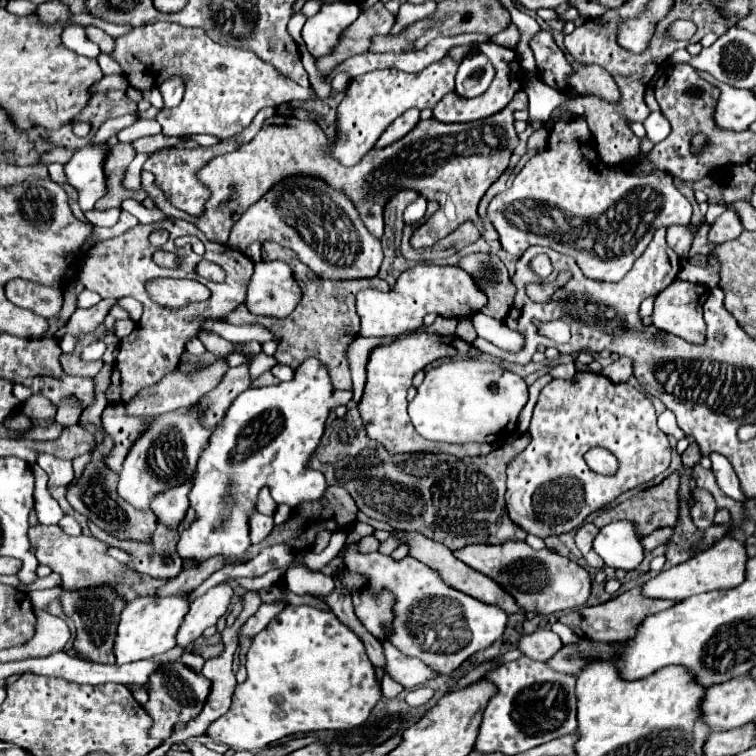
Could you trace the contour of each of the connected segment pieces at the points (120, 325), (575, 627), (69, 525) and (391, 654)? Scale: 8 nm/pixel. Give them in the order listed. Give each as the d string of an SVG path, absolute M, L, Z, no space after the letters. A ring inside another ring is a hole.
M130 319L117 320L114 324L114 330L116 335L122 339L128 336L135 328L135 323Z
M634 587L630 591L624 591L622 595L594 605L594 607L580 607L576 611L570 611L566 615L562 615L558 621L568 625L578 637L586 637L586 639L596 639L596 641L626 641L636 633L636 627L644 621L644 617L654 615L658 611L664 611L668 607L672 607L674 601L662 601L662 599L646 599L640 593L640 587Z
M64 515L62 519L60 519L60 523L58 523L62 529L64 529L64 533L68 533L68 535L82 535L82 527L78 525L78 521L74 519L74 517L70 517L70 515Z
M380 641L380 643L382 643L382 649L384 649L384 657L386 657L384 673L390 675L394 681L398 681L402 687L412 689L412 687L426 683L428 679L436 677L436 673L432 673L424 663L402 655L388 641Z

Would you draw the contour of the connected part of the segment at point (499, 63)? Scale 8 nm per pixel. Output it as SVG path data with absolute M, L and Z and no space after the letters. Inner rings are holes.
M476 41L476 45L458 45L458 47L452 47L448 51L448 57L454 59L456 63L460 63L468 53L472 53L474 49L478 51L484 51L484 55L490 59L492 67L496 69L496 75L492 79L492 85L478 97L472 97L472 99L466 99L462 95L458 95L456 91L450 91L448 95L442 97L440 103L434 105L432 109L432 119L436 121L442 121L442 123L464 123L464 121L480 121L480 119L486 119L490 115L496 115L500 113L514 97L516 91L522 89L522 67L520 67L520 61L518 61L518 55L516 51L508 49L508 47L502 47L494 41Z

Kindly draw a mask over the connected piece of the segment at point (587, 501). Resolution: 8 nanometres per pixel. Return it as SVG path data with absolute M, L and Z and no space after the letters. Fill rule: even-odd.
M578 371L574 379L550 381L538 397L534 415L530 421L530 445L508 465L508 491L506 509L510 519L530 535L548 537L574 531L580 527L596 509L612 503L620 493L656 477L670 465L670 443L668 437L656 425L656 411L652 401L630 383L612 383L600 373ZM590 447L604 447L618 457L620 469L616 475L606 477L594 473L586 461L584 453Z

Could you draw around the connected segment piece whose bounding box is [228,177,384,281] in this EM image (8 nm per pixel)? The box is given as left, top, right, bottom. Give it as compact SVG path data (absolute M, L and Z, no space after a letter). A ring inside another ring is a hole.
M292 177L278 183L236 221L228 245L246 251L250 243L262 245L268 241L292 249L316 275L334 281L376 277L384 259L380 241L364 229L354 205L340 191L310 177Z

